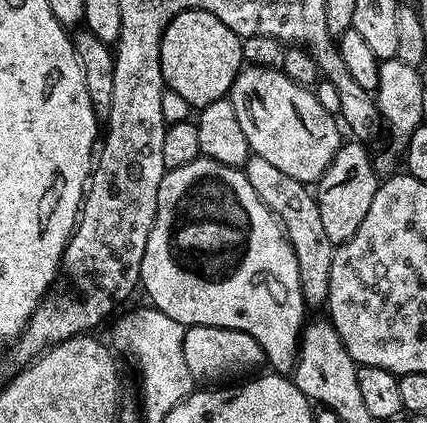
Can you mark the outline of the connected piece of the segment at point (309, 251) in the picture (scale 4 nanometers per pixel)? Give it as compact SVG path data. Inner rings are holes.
M251 155L244 165L244 171L248 182L252 182L252 190L256 190L256 194L267 204L270 211L282 224L284 231L286 231L288 242L296 254L296 270L300 278L300 290L302 291L303 300L310 306L314 306L314 304L325 305L328 298L328 278L332 274L332 258L334 257L336 245L331 242L328 238L328 233L324 230L315 193L311 189L309 192L306 189L309 187L303 181L296 178L288 178L288 174L284 174L284 170L276 170L276 166L272 166L272 162L267 162L265 158L260 158L259 156Z

